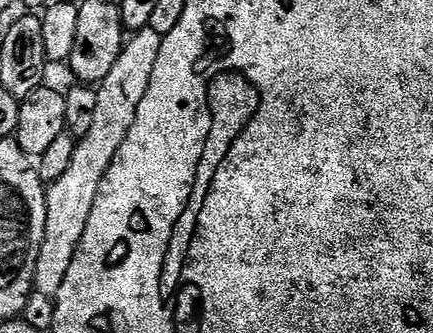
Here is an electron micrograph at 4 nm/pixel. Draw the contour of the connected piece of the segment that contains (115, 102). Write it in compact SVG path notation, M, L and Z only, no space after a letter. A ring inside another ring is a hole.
M143 29L136 31L126 41L119 60L115 60L115 68L111 68L111 72L107 72L107 76L96 87L98 108L91 132L77 142L78 146L75 146L68 159L69 167L54 180L53 186L51 182L46 189L47 228L39 248L33 284L37 292L49 298L56 299L57 293L63 288L63 282L67 280L67 270L71 268L71 260L75 260L83 240L83 232L87 228L87 220L91 216L101 181L111 168L123 140L127 140L131 124L135 124L139 104L143 104L147 84L151 84L151 72L155 72L155 60L159 60L162 37L159 32Z

